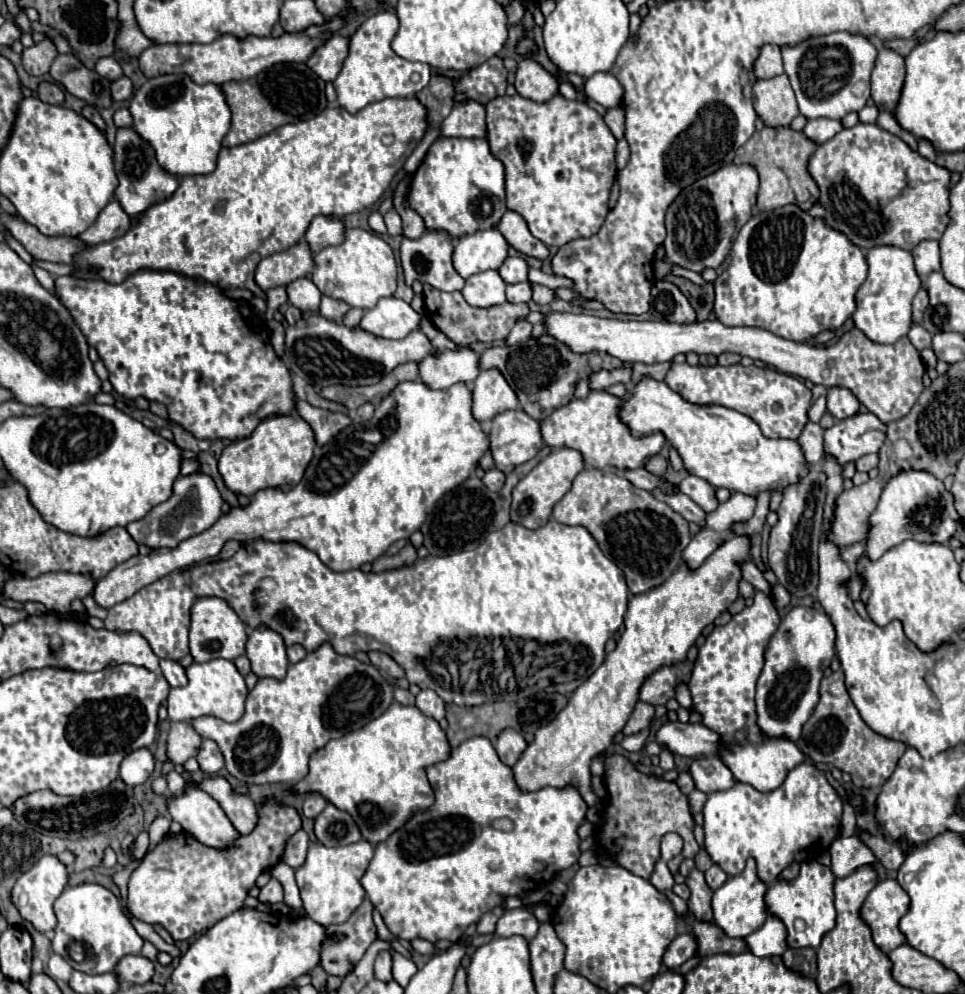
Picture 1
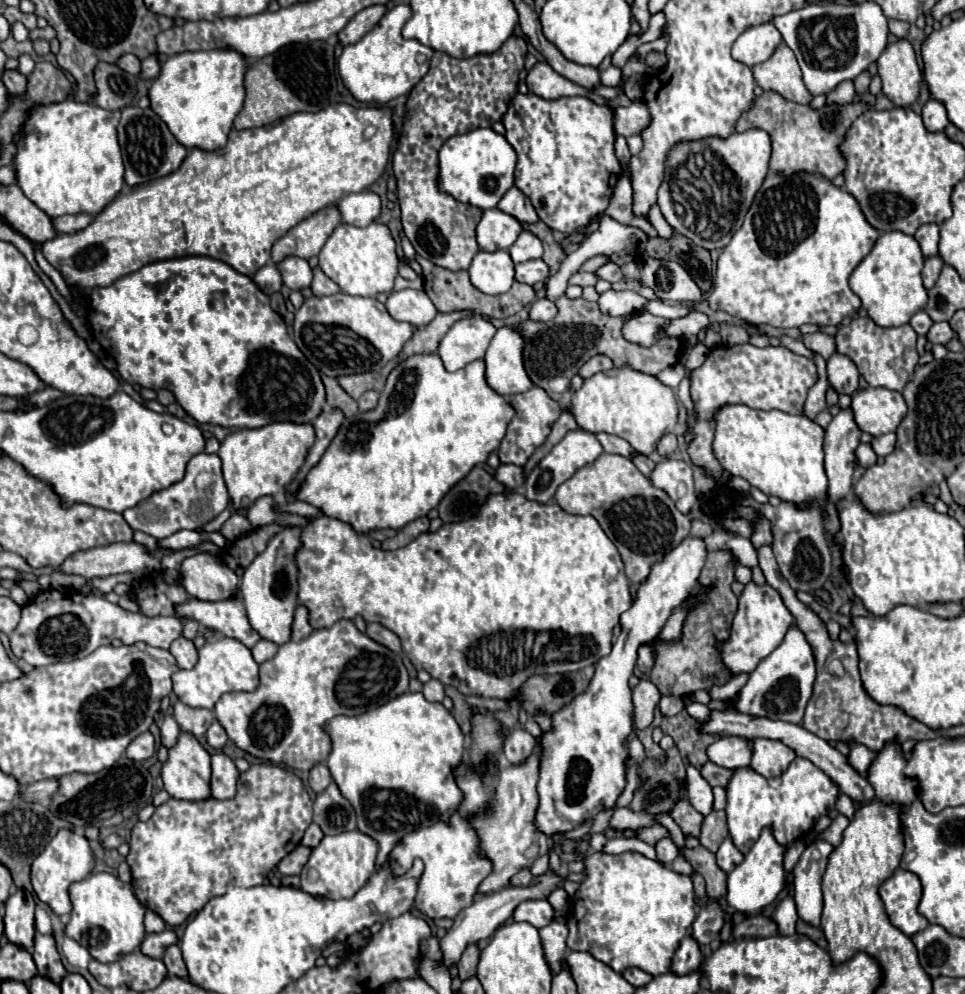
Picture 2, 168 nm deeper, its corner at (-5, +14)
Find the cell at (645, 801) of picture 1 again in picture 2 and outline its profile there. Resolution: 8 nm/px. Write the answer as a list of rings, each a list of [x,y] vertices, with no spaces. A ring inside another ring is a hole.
[[[688,798],[676,800],[674,808],[670,810],[670,816],[680,826],[684,836],[694,836],[694,838],[700,836],[700,824],[704,822],[704,816],[688,802]]]

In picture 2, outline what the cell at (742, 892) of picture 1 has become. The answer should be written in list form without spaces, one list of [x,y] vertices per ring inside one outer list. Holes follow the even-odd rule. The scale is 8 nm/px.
[[[764,828],[758,842],[750,848],[750,852],[744,856],[744,862],[738,864],[730,874],[728,874],[728,892],[726,892],[726,902],[730,908],[742,912],[744,916],[756,916],[770,904],[774,904],[784,888],[784,868],[782,868],[782,856],[784,856],[784,846],[780,846],[770,828]]]

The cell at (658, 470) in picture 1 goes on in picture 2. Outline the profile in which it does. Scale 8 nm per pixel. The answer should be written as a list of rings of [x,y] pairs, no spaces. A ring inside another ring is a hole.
[[[666,434],[666,436],[662,436],[660,442],[658,442],[658,454],[660,454],[662,458],[668,458],[676,448],[678,448],[676,434]]]

